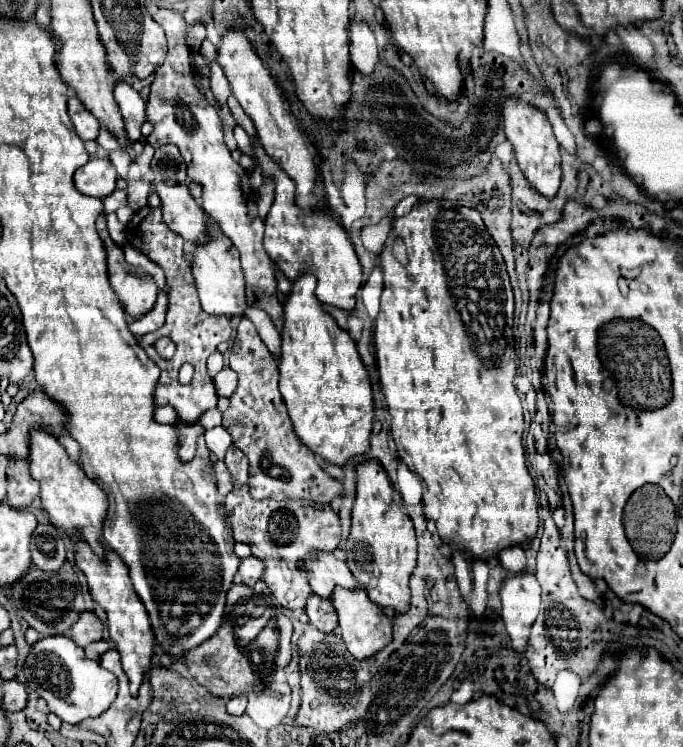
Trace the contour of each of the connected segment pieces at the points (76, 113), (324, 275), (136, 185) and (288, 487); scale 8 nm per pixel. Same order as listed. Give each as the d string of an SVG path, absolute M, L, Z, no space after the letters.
M75 96L69 98L67 108L69 108L69 118L71 118L71 122L73 122L75 132L79 134L79 138L83 142L95 140L97 134L99 134L99 122L81 106L81 102Z
M255 136L253 152L261 164L263 180L275 186L275 200L265 218L265 240L263 240L265 252L289 280L295 280L305 270L313 272L317 276L315 296L323 304L331 304L351 312L355 308L355 296L361 288L361 262L355 254L355 248L349 240L347 230L343 228L341 220L327 204L327 192L325 192L325 180L323 180L321 168L317 170L317 182L313 190L315 198L319 200L319 206L311 210L303 210L295 202L295 182L281 170L279 164L275 164L265 154L257 136Z
M141 180L129 182L127 198L129 198L129 206L133 210L139 210L139 208L147 206L147 196L149 196L149 186L145 182L141 182Z
M241 318L237 336L233 342L229 366L237 372L239 384L231 394L231 406L223 412L223 426L231 432L233 444L243 450L249 458L249 474L251 474L251 494L255 500L273 498L309 498L315 500L319 496L339 496L341 482L325 474L311 450L299 442L293 422L287 414L285 402L277 388L279 372L277 360L259 338L257 328L249 318Z

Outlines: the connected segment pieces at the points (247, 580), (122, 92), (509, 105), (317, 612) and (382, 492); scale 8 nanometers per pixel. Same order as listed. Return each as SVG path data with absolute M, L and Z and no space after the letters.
M249 556L249 558L243 558L243 560L241 560L237 576L239 576L239 580L241 580L243 584L253 586L257 580L261 580L261 574L263 574L263 564L261 564L257 558Z
M117 82L115 98L125 118L125 130L129 140L135 142L141 138L141 124L145 122L145 100L139 96L137 90L131 88L129 82Z
M509 96L503 106L503 124L507 140L513 144L515 158L525 178L543 196L553 198L561 182L561 148L553 136L551 122L547 120L547 116L531 102L523 102L519 96Z
M311 594L307 598L305 612L309 616L309 624L323 630L323 632L333 632L337 626L337 612L333 604L327 598L319 598L317 594Z
M379 460L359 462L355 466L355 484L357 490L351 512L351 532L345 542L347 566L375 604L403 612L409 606L409 576L417 566L413 520L393 498L395 490Z

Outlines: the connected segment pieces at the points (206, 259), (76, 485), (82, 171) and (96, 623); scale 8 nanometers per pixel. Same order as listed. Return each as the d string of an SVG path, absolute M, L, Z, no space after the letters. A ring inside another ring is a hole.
M209 220L207 226L211 226L211 238L207 238L203 246L195 246L195 250L189 256L201 306L207 314L243 316L247 308L247 300L245 300L245 280L239 266L239 252L235 250L233 242L219 230L217 222Z
M31 430L31 476L41 484L41 504L47 512L51 524L63 532L81 534L81 538L95 550L95 554L105 556L103 544L103 522L107 518L109 500L105 492L83 472L83 468L73 462L65 448L47 432Z
M93 158L75 172L75 186L81 194L87 196L103 198L115 190L115 182L117 182L117 172L107 158L103 160Z
M89 610L81 612L79 620L69 630L69 638L81 648L89 646L91 642L101 640L101 634L103 634L103 622Z

